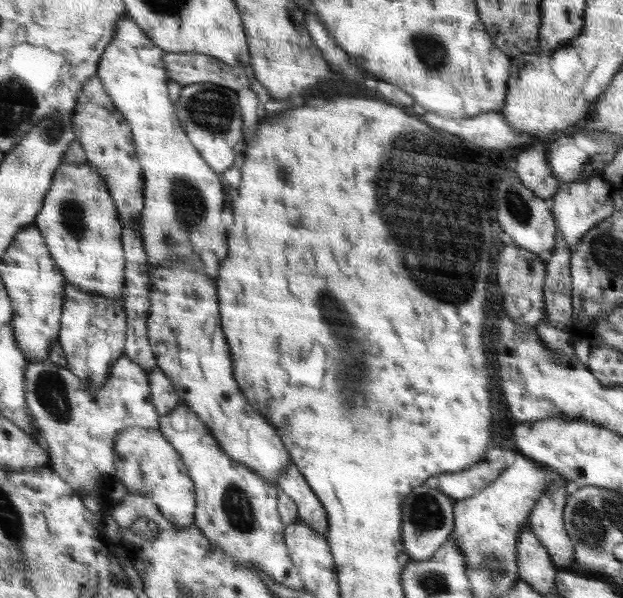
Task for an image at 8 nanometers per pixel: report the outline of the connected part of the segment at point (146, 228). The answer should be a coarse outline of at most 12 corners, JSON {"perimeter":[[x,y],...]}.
{"perimeter":[[119,21],[98,79],[145,176],[149,268],[218,279],[218,175],[168,97],[165,48]]}

